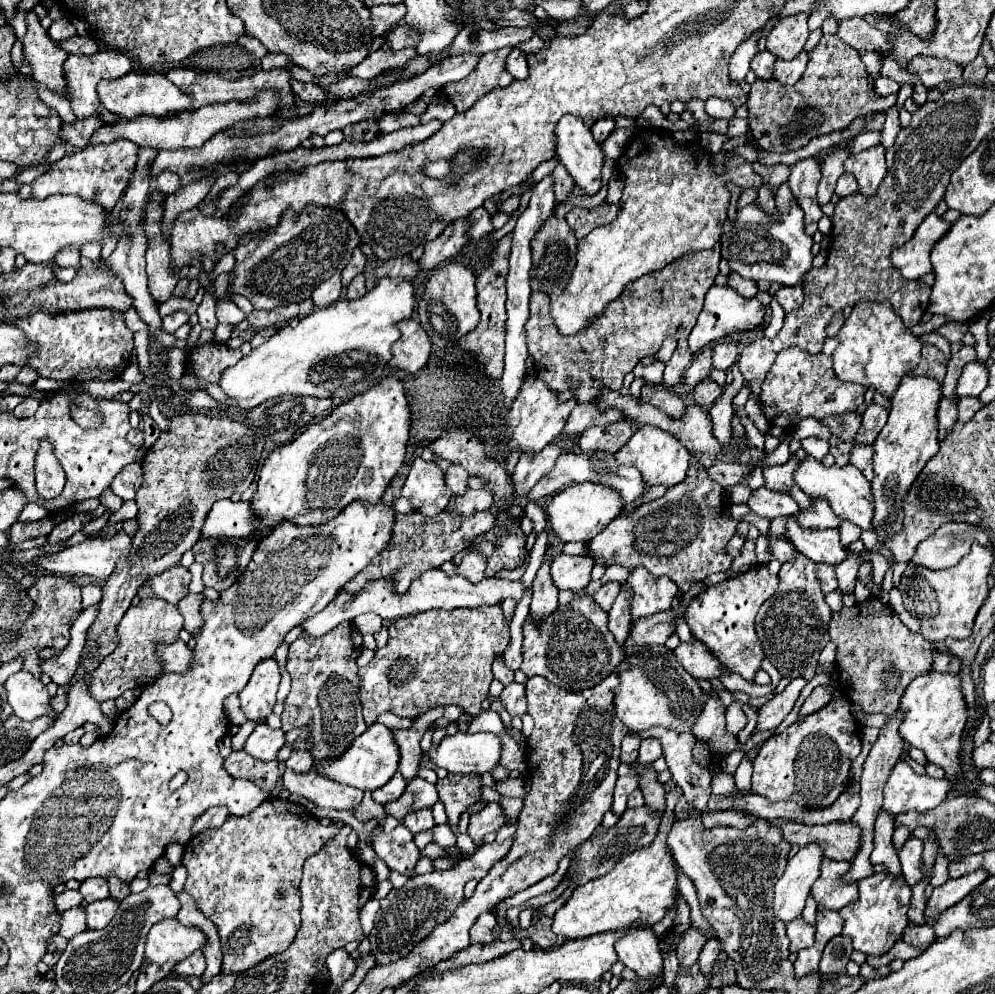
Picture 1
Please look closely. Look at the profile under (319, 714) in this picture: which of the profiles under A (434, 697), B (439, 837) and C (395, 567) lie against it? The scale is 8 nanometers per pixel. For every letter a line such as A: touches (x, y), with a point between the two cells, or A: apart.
A: touches (359, 699)
B: apart
C: apart

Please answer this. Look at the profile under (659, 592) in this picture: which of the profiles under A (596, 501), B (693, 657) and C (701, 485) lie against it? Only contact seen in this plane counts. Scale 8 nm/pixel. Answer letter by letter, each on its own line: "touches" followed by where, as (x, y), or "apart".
A: apart
B: apart
C: touches (658, 576)

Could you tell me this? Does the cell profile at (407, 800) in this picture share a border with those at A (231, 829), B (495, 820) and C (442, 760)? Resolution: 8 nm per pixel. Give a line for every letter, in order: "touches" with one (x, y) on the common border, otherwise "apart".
A: apart
B: apart
C: apart

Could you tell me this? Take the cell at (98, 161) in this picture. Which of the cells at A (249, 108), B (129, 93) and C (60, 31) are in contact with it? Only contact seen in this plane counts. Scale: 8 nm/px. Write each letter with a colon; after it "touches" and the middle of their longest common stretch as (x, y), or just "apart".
A: touches (115, 141)
B: apart
C: apart

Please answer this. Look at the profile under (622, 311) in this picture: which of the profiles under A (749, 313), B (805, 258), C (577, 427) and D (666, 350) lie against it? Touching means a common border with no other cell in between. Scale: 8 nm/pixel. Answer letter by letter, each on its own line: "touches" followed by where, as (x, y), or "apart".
A: touches (701, 311)
B: touches (719, 249)
C: touches (585, 401)
D: touches (663, 341)

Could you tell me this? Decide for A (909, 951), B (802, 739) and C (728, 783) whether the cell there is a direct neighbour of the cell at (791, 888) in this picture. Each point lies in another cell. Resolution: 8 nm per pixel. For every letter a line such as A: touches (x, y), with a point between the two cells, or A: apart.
A: apart
B: apart
C: apart

